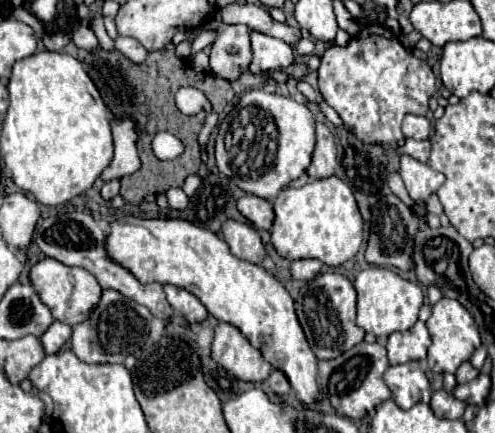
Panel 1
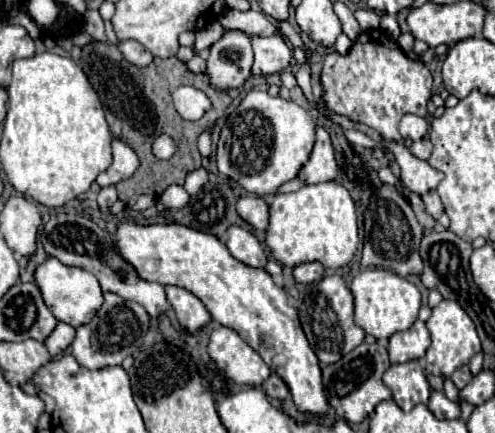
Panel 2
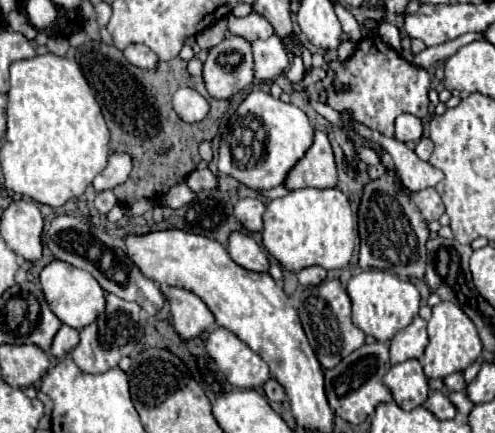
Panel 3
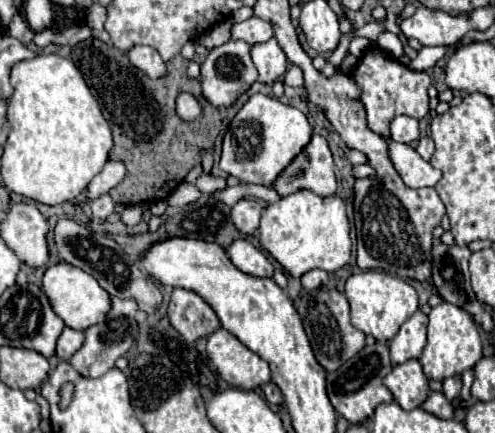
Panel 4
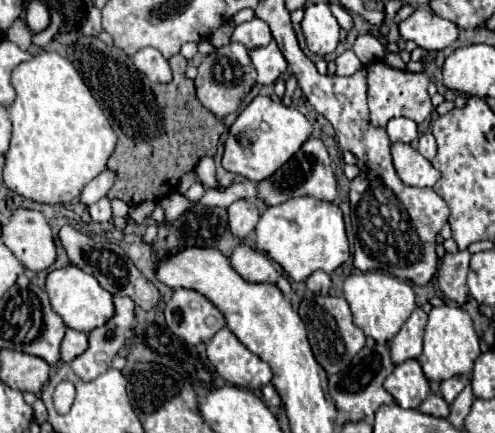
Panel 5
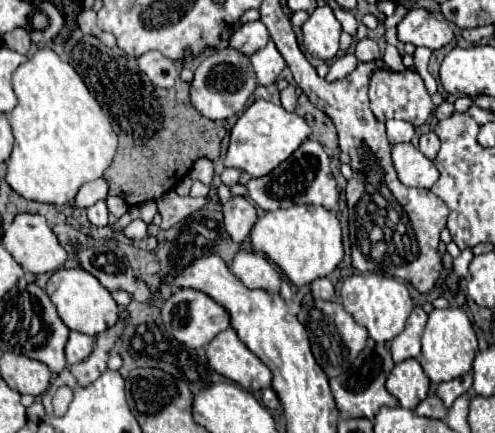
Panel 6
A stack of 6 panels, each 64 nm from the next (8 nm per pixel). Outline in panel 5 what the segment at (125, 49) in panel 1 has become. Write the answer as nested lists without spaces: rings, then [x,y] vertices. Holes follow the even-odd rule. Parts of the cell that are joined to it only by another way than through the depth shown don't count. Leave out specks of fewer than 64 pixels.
[[[142,48],[132,56],[134,66],[144,72],[152,82],[170,82],[172,72],[168,66],[168,60],[156,50],[156,48]]]

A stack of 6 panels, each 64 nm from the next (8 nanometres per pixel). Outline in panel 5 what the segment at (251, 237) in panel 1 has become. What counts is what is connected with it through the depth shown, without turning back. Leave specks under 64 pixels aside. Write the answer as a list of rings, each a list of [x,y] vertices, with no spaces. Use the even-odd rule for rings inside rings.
[[[238,244],[230,256],[230,264],[232,268],[246,280],[250,282],[272,282],[276,284],[278,280],[278,270],[272,266],[272,262],[258,250],[246,246],[246,244]]]

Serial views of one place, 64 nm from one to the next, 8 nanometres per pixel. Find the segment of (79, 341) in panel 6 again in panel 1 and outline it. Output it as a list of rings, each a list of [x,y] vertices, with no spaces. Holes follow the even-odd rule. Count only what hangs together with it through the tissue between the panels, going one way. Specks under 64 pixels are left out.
[[[52,322],[50,328],[40,336],[40,342],[48,352],[58,352],[62,348],[62,344],[70,338],[72,334],[72,328],[68,324],[62,324],[62,322]]]

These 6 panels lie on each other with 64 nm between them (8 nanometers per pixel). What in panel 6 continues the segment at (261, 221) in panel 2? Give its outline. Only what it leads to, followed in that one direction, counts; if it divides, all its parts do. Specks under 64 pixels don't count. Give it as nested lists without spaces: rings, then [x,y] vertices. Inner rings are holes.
[[[226,186],[218,188],[218,198],[222,202],[222,212],[224,212],[224,226],[228,228],[228,234],[236,244],[240,244],[250,230],[256,224],[256,206],[244,198],[244,196],[232,196]]]

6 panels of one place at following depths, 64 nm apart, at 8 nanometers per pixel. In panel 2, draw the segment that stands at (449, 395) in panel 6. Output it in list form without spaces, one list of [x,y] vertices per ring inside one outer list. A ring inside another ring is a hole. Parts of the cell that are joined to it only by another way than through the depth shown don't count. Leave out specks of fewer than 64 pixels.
[[[460,366],[460,368],[452,374],[452,380],[454,380],[454,384],[456,384],[458,390],[464,388],[464,386],[472,380],[472,372],[470,372],[470,368],[468,368],[468,366]]]

